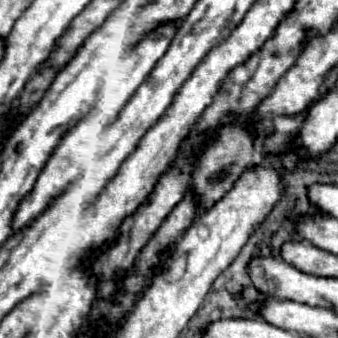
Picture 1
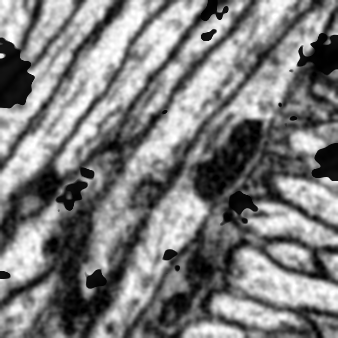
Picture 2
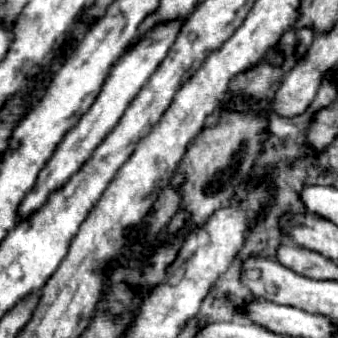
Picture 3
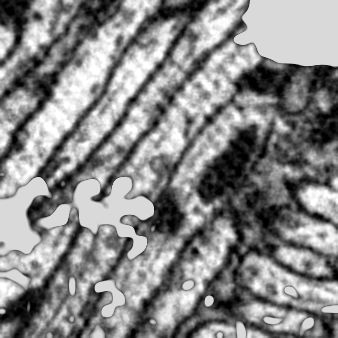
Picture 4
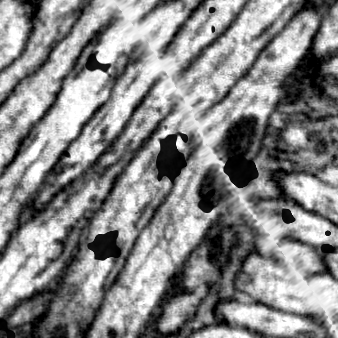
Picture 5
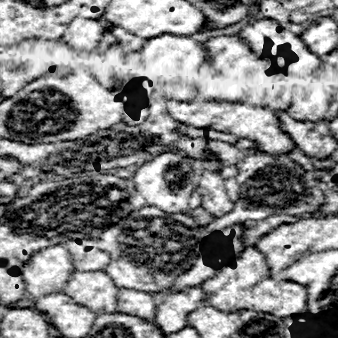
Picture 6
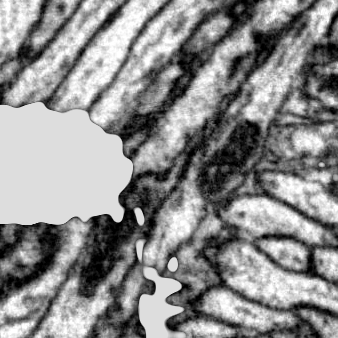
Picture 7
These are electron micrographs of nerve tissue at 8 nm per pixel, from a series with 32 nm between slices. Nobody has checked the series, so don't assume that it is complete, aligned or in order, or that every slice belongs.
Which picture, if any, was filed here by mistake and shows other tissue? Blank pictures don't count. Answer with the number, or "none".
6

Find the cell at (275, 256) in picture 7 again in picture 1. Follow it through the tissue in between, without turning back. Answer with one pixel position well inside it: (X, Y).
(302, 255)

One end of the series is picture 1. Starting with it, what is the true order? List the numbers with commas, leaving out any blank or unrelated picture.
1, 3, 4, 5, 2, 7

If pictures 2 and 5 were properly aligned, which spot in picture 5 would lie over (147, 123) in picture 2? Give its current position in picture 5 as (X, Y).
(151, 128)

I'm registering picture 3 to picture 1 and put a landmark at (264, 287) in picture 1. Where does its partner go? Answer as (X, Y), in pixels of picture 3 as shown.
(263, 292)

